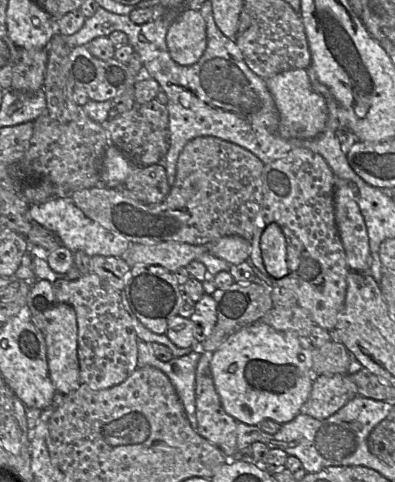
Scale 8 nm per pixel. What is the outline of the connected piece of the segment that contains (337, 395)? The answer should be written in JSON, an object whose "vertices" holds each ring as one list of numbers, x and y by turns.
{"vertices":[[349,374,316,376,309,399,301,412,315,419,324,420,332,416,358,395]]}

